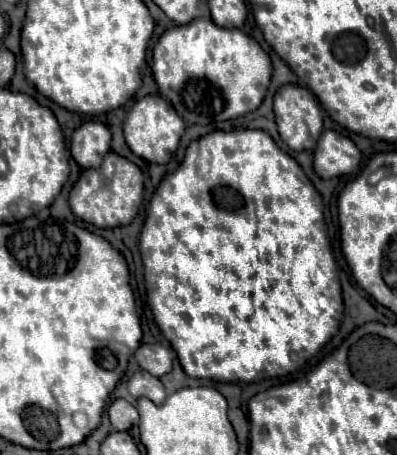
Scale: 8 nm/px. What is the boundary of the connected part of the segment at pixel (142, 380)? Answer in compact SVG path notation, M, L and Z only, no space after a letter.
M137 371L131 379L129 379L129 393L139 399L139 397L147 397L151 399L153 403L163 403L167 393L165 393L165 387L163 383L153 377L151 373L147 371Z

